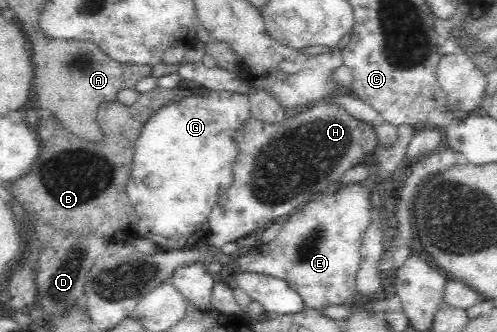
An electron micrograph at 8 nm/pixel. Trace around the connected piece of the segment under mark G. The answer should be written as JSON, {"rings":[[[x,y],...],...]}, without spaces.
{"rings":[[[216,91],[212,92],[210,96],[189,96],[183,98],[181,101],[174,101],[168,105],[164,105],[154,116],[149,118],[149,121],[143,126],[137,141],[135,142],[135,152],[133,154],[133,170],[131,180],[128,182],[127,193],[132,205],[134,205],[137,214],[137,232],[135,236],[150,238],[154,244],[160,248],[174,248],[186,249],[192,248],[200,238],[209,236],[210,229],[207,224],[209,214],[218,200],[218,196],[226,190],[228,184],[231,182],[231,163],[235,158],[234,141],[230,141],[230,133],[228,130],[234,130],[236,126],[247,115],[250,115],[250,100],[248,94],[234,91]]]}

